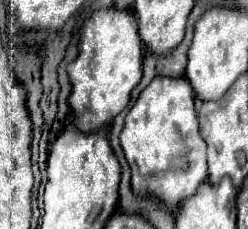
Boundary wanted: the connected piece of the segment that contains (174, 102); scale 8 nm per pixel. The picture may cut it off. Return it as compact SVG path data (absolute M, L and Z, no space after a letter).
M155 77L139 95L137 103L125 117L125 129L121 133L121 147L131 167L131 189L137 195L159 199L163 209L177 209L187 197L191 197L199 185L209 177L205 141L199 135L199 121L193 105L193 89L185 77Z

